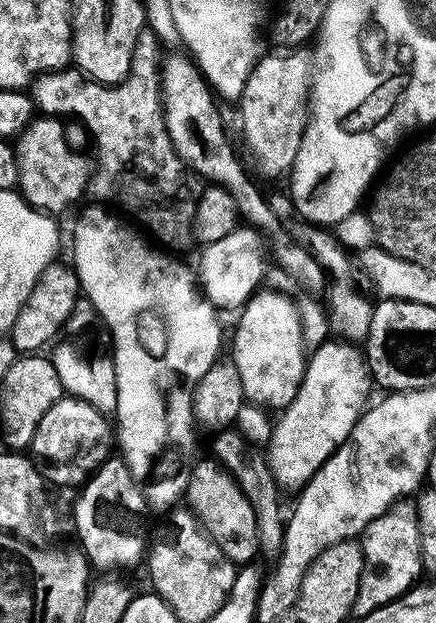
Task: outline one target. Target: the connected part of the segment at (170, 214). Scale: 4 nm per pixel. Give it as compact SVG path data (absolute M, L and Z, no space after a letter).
M150 29L143 30L137 38L129 72L125 74L121 82L112 85L97 83L76 69L45 71L41 75L36 75L27 88L27 94L32 99L34 108L42 116L74 115L75 118L81 119L82 125L89 130L89 135L97 146L97 163L95 159L95 174L90 178L88 194L90 196L93 194L98 204L112 205L114 208L122 207L123 210L130 211L139 222L145 223L144 230L158 244L164 245L170 252L181 253L177 251L185 251L195 243L193 222L201 200L203 183L185 166L185 162L178 157L172 142L168 139L162 112L157 49L159 49L159 42L156 34Z

